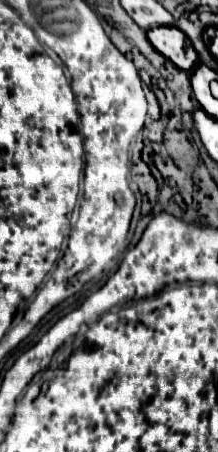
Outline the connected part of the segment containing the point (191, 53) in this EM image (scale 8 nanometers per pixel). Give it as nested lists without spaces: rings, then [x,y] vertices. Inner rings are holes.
[[[159,25],[147,31],[151,45],[173,61],[179,69],[193,69],[197,63],[197,53],[183,31],[173,25]]]

